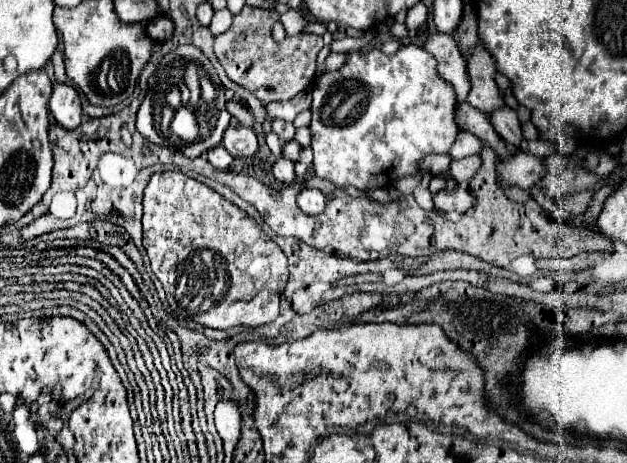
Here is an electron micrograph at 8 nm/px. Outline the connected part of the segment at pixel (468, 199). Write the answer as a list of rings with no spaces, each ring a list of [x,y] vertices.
[[[447,187],[433,193],[433,203],[435,203],[435,209],[443,213],[447,211],[465,213],[473,205],[473,195],[471,191],[461,189],[461,187]]]

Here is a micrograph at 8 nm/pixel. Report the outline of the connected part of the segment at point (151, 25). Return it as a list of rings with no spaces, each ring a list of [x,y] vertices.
[[[159,15],[155,19],[151,19],[147,25],[145,25],[145,31],[147,35],[155,41],[155,43],[161,43],[161,41],[167,41],[173,33],[173,23],[169,21],[169,17],[165,15]]]

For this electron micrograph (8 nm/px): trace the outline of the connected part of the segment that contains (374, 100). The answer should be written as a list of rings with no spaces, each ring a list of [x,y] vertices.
[[[403,45],[395,55],[385,55],[377,47],[349,53],[341,69],[323,73],[313,87],[313,119],[309,125],[313,135],[313,169],[335,187],[353,187],[357,191],[387,187],[397,177],[419,171],[417,161],[421,157],[429,153],[449,153],[459,131],[455,107],[457,99],[453,89],[437,77],[435,61],[423,47]]]

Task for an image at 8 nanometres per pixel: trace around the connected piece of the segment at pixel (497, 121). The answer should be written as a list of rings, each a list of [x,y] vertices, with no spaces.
[[[499,107],[495,111],[491,111],[491,125],[495,127],[497,135],[507,141],[513,147],[519,147],[523,137],[521,137],[521,123],[517,119],[517,111],[511,107]]]

